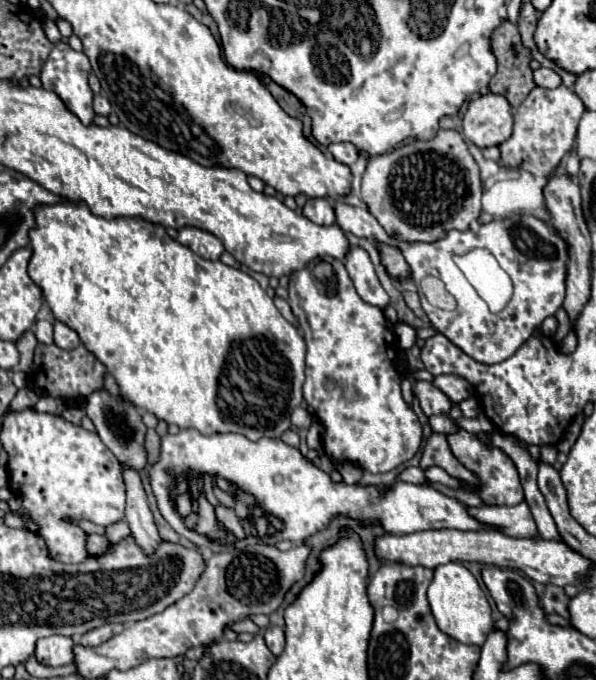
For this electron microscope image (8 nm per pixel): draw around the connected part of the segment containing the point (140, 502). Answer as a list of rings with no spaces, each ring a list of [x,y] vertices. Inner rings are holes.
[[[121,463],[121,475],[123,475],[123,483],[125,483],[125,493],[127,493],[125,519],[129,523],[129,529],[135,537],[137,545],[145,553],[153,553],[153,549],[155,549],[155,545],[159,545],[161,537],[153,523],[153,515],[147,505],[147,497],[145,497],[143,485],[141,485],[139,471]]]

